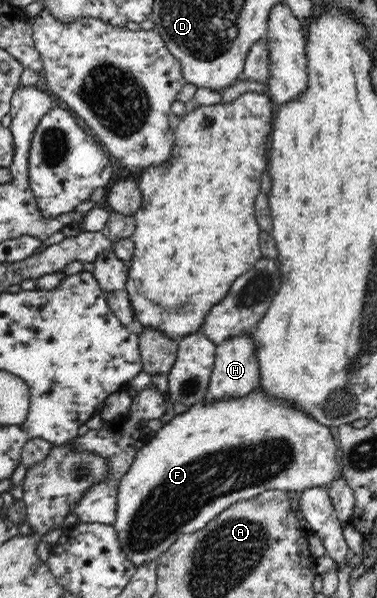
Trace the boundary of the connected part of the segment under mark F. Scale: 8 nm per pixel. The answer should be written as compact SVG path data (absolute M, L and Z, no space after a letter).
M258 387L244 398L229 398L228 400L215 402L214 404L203 404L201 402L189 406L186 413L176 415L171 423L164 425L162 429L159 429L156 434L153 434L147 440L140 451L137 452L133 463L129 467L129 471L121 477L117 491L116 517L113 522L113 528L115 528L117 538L119 538L119 544L121 544L121 551L125 553L125 558L130 563L133 563L136 568L141 567L141 565L151 565L151 563L157 561L158 557L175 543L175 540L180 535L192 534L203 529L211 520L214 520L220 513L228 510L237 502L251 499L253 496L274 489L298 495L303 490L312 487L327 486L340 473L338 460L339 449L335 445L335 439L331 435L329 428L320 425L317 421L305 415L305 412L301 412L301 410L293 408L293 406L287 406L281 400L269 398Z

